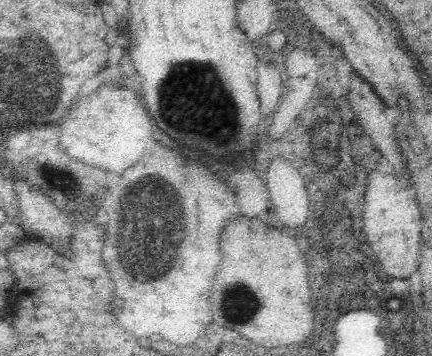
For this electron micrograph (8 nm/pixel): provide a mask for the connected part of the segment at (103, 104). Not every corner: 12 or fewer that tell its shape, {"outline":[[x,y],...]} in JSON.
{"outline":[[137,85],[101,86],[56,122],[71,160],[122,174],[145,156]]}

